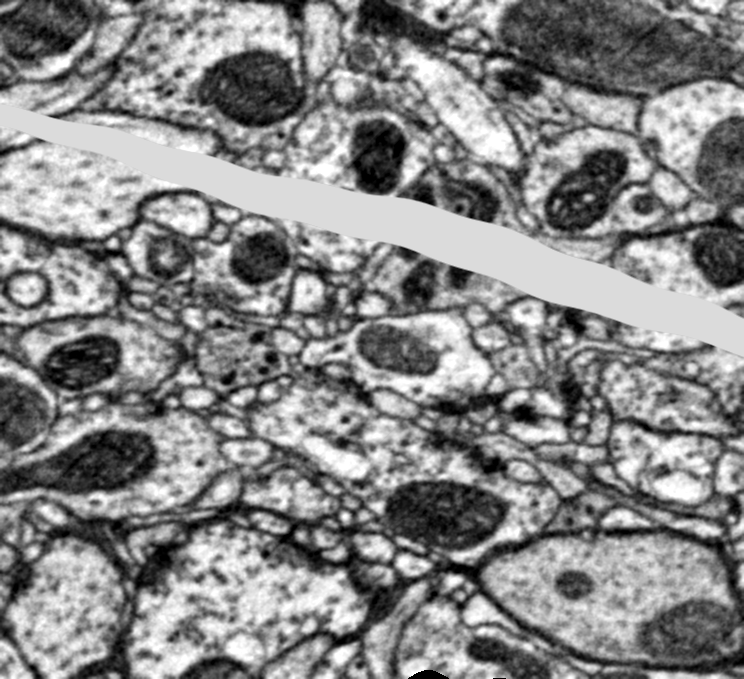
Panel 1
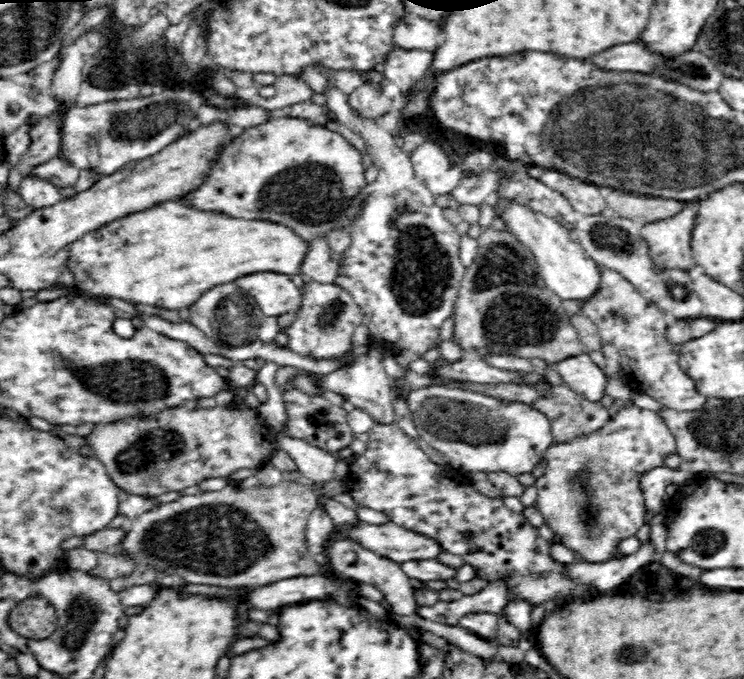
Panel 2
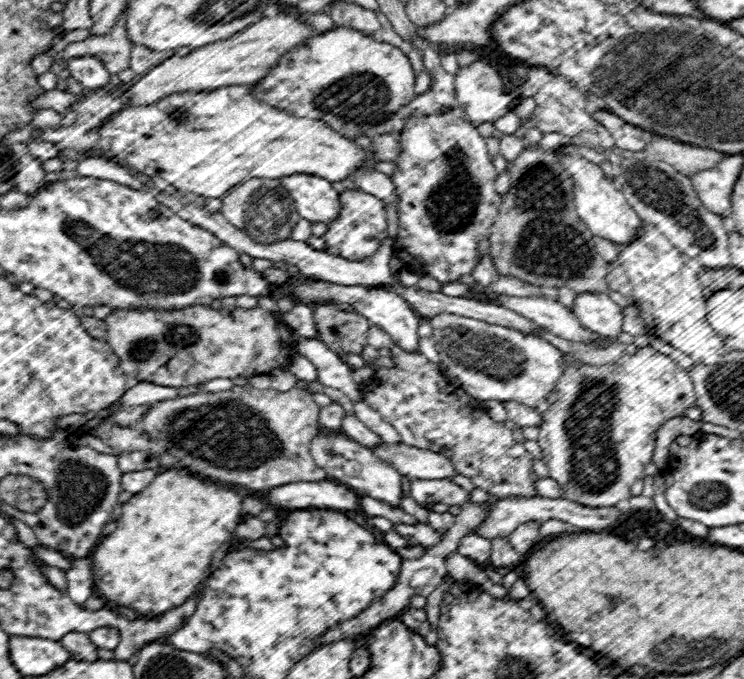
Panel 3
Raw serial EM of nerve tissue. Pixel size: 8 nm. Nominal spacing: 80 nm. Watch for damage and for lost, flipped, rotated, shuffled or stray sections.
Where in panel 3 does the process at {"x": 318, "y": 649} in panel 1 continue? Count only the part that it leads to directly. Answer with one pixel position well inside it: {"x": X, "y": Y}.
{"x": 328, "y": 669}

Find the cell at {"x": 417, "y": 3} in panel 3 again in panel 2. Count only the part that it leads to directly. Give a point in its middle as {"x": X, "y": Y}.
{"x": 369, "y": 103}

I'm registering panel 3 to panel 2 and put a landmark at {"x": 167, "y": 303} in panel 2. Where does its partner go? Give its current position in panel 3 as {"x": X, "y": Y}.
{"x": 201, "y": 195}

